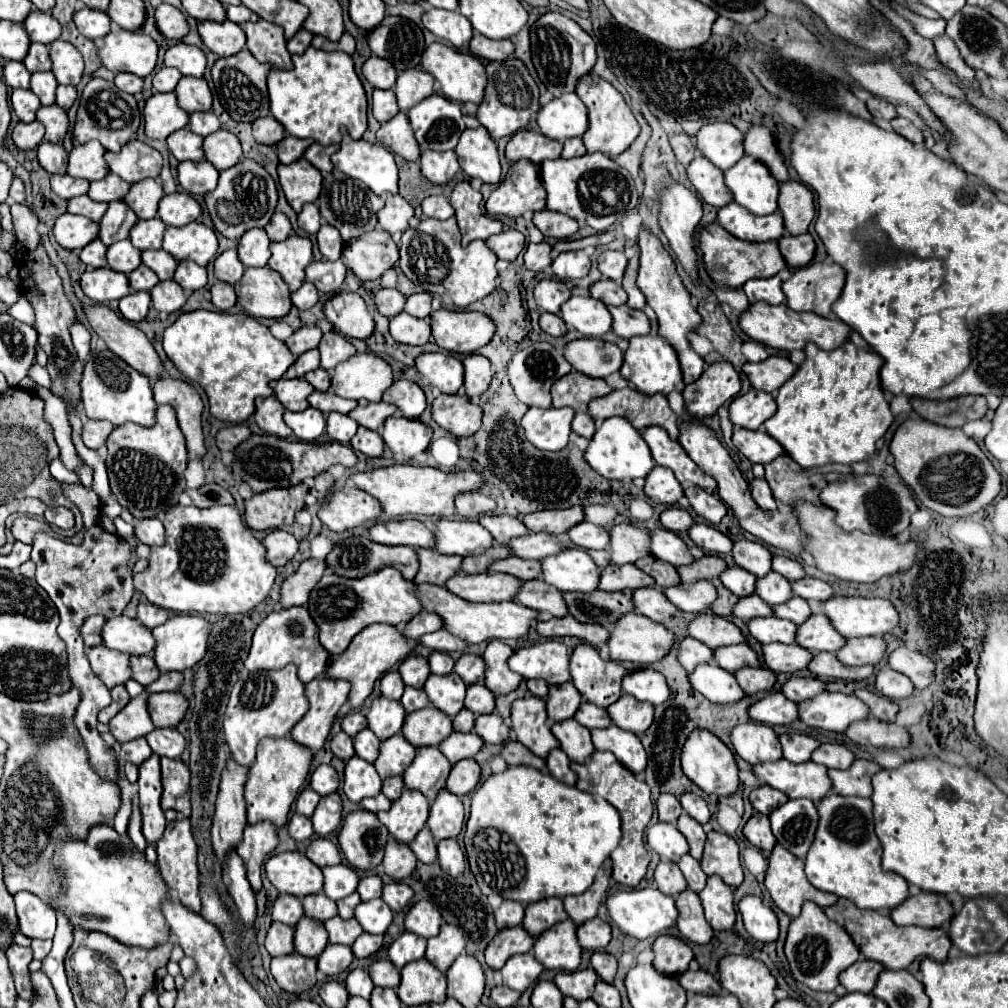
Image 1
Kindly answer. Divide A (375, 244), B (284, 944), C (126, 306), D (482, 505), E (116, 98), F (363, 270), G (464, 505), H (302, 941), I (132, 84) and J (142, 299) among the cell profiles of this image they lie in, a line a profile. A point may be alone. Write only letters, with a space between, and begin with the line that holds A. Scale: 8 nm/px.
A F
B
C J
D G
E
H
I

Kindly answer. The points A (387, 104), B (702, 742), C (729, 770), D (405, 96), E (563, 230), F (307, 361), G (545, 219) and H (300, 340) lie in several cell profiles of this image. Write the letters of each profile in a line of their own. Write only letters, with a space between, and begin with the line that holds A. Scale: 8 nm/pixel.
A
B C
D
E G
F
H

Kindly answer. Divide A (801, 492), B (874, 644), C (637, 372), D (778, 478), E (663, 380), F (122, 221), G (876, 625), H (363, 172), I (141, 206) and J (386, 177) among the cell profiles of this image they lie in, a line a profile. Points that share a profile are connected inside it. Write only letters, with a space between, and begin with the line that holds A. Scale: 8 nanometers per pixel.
A D
B
C E
F
G
H J
I

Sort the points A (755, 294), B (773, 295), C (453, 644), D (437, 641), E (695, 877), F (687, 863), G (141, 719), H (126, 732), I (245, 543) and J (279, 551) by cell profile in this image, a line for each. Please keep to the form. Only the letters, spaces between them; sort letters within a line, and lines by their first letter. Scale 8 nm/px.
A B
C D
E F
G H
I
J

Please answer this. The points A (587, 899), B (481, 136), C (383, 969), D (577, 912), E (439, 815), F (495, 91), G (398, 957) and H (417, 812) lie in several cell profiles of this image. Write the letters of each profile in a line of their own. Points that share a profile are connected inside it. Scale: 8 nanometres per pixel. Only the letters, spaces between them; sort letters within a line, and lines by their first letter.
A D
B
C
E
F
G
H

